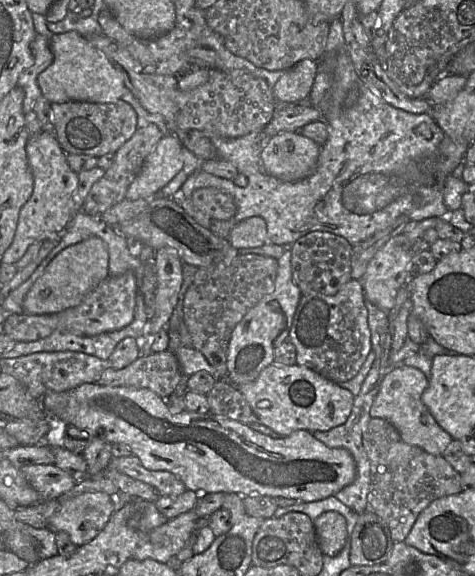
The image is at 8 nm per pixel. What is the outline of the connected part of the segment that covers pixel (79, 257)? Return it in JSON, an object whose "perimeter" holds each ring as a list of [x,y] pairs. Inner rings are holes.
{"perimeter":[[[91,237],[61,251],[46,267],[34,283],[23,302],[23,312],[46,315],[62,312],[78,306],[87,294],[110,276],[109,253],[106,243],[99,237]]]}

